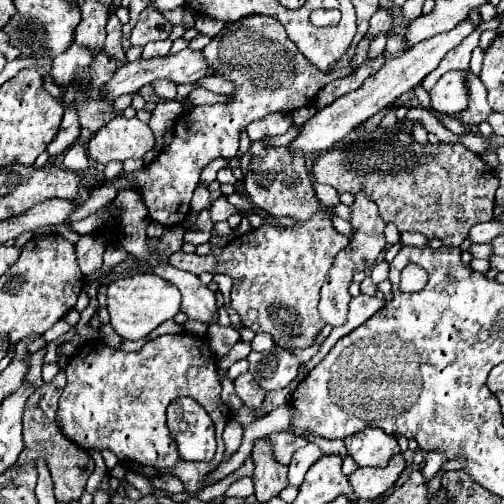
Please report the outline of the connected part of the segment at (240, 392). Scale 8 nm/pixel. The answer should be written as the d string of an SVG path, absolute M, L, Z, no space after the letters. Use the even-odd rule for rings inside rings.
M251 372L235 380L235 392L245 402L245 406L251 406L251 408L261 408L263 398L265 398L265 390L253 380Z

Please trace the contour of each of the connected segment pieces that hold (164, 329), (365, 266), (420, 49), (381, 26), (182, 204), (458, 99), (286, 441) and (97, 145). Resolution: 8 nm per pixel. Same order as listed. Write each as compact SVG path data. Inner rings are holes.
M167 320L163 324L159 325L151 334L149 334L149 339L153 340L157 338L157 336L165 335L165 334L175 334L184 332L184 328L182 325L175 323L173 320Z
M359 192L359 194L355 194L355 204L351 206L351 210L353 210L351 226L353 226L355 236L351 238L347 250L343 250L341 254L335 256L335 262L333 262L333 266L329 270L329 282L325 282L323 288L321 288L319 314L323 318L323 322L329 324L329 326L343 326L347 322L347 308L349 308L349 302L351 302L349 284L351 284L353 272L357 272L357 270L369 270L377 262L381 250L385 248L385 236L383 236L385 222L379 216L377 204L373 200L369 200L367 194Z
M465 20L465 22L461 22L459 26L455 26L449 32L443 32L443 34L439 34L435 38L429 38L427 42L419 42L419 46L413 46L411 50L407 50L399 58L387 58L387 62L383 64L383 68L377 74L373 74L371 78L367 78L359 90L349 92L349 94L337 98L333 104L325 106L313 118L309 118L299 128L299 136L289 144L289 150L301 150L303 154L321 154L321 152L331 150L355 126L359 126L361 122L365 122L369 116L373 116L381 108L391 106L399 96L403 96L405 92L409 92L413 86L419 86L421 80L439 66L439 62L443 60L443 56L449 50L453 50L473 30L475 30L475 26L469 20Z
M379 8L375 14L373 14L373 18L371 18L371 22L369 22L369 30L367 30L367 38L373 38L375 34L379 34L379 32L389 32L391 28L393 28L393 10L391 8Z
M251 16L239 22L229 22L203 48L203 56L207 58L207 66L213 74L235 84L235 92L229 96L229 102L193 106L175 122L173 142L161 150L159 158L151 166L133 174L123 172L123 176L135 180L133 188L141 192L143 202L149 208L149 218L163 226L175 226L187 218L189 202L197 188L201 170L215 158L235 158L239 152L239 136L251 122L261 120L271 112L299 110L311 104L325 84L355 72L347 58L343 58L333 72L311 72L317 68L287 38L281 22L271 16ZM271 66L275 66L275 70L287 70L287 74L283 74L283 86L267 86L267 82L259 82L259 74L255 74L255 70L271 70Z
M453 70L439 78L439 82L429 92L431 106L439 112L447 112L451 116L461 114L467 108L467 74L469 70Z
M291 430L277 432L277 434L269 434L267 438L269 438L271 444L273 444L273 452L275 452L277 462L281 462L281 464L289 464L293 452L307 444L305 438L301 438L301 436L297 436L297 434L291 434Z
M117 116L93 134L87 144L87 154L91 160L101 164L113 160L125 162L129 158L141 158L153 146L155 136L147 124L143 124L139 118L127 120L125 116Z

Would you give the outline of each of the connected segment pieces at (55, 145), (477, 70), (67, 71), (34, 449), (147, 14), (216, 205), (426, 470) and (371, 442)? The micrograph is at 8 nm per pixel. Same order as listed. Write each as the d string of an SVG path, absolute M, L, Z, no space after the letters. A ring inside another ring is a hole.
M67 106L65 114L63 114L63 122L59 128L59 134L55 136L55 142L51 142L51 146L47 146L47 152L51 156L59 156L65 154L65 150L79 138L79 114L77 114L77 106Z
M475 48L472 52L469 68L475 76L481 74L481 68L483 68L483 56L485 56L485 50L483 48Z
M73 44L65 54L57 56L53 60L53 66L51 66L51 72L49 76L53 78L53 82L63 88L65 82L71 80L71 76L77 76L79 72L83 72L91 62L91 52L83 46L77 46Z
M59 370L59 374L53 378L51 384L45 384L41 388L35 390L35 394L31 394L29 402L27 402L27 410L23 414L23 452L19 454L17 462L11 468L25 468L29 462L35 464L37 458L43 458L47 462L47 468L51 472L53 484L55 484L55 498L57 502L71 502L71 500L79 500L87 478L91 476L95 464L89 458L89 452L85 452L83 448L79 448L75 442L69 442L69 438L61 432L59 424L55 422L55 414L59 408L59 396L63 392L63 386L67 384L67 374L65 370Z
M147 6L141 14L139 14L139 22L131 32L131 46L145 46L147 42L153 40L165 40L171 32L171 22L161 16L153 6Z
M217 198L215 202L211 202L211 220L213 222L219 222L219 220L227 220L231 214L237 212L237 208L233 204L229 204L225 198Z
M437 450L435 452L427 452L425 454L425 464L423 464L423 476L425 476L425 480L429 482L443 468L445 462L447 462L445 454L439 454Z
M367 426L365 430L347 436L345 448L347 454L359 466L375 466L375 468L387 466L389 458L399 452L397 438L373 426Z

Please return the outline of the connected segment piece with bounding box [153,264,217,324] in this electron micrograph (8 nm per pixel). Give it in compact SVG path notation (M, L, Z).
M161 264L153 268L153 272L179 288L183 296L181 312L185 312L191 320L199 320L205 324L211 324L217 320L215 294L199 280L199 276L173 268L169 264Z

